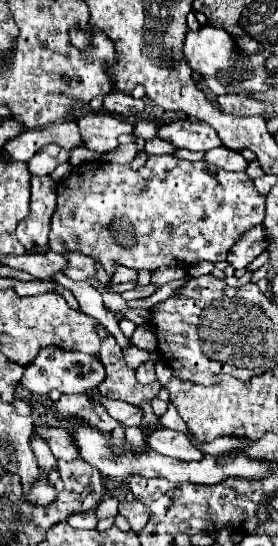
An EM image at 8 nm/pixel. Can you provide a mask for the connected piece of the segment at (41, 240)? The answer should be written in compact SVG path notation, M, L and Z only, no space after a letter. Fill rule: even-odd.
M50 175L32 177L32 203L28 219L20 221L16 235L28 247L28 253L34 253L34 245L48 249L48 231L50 217L56 209L56 183Z

